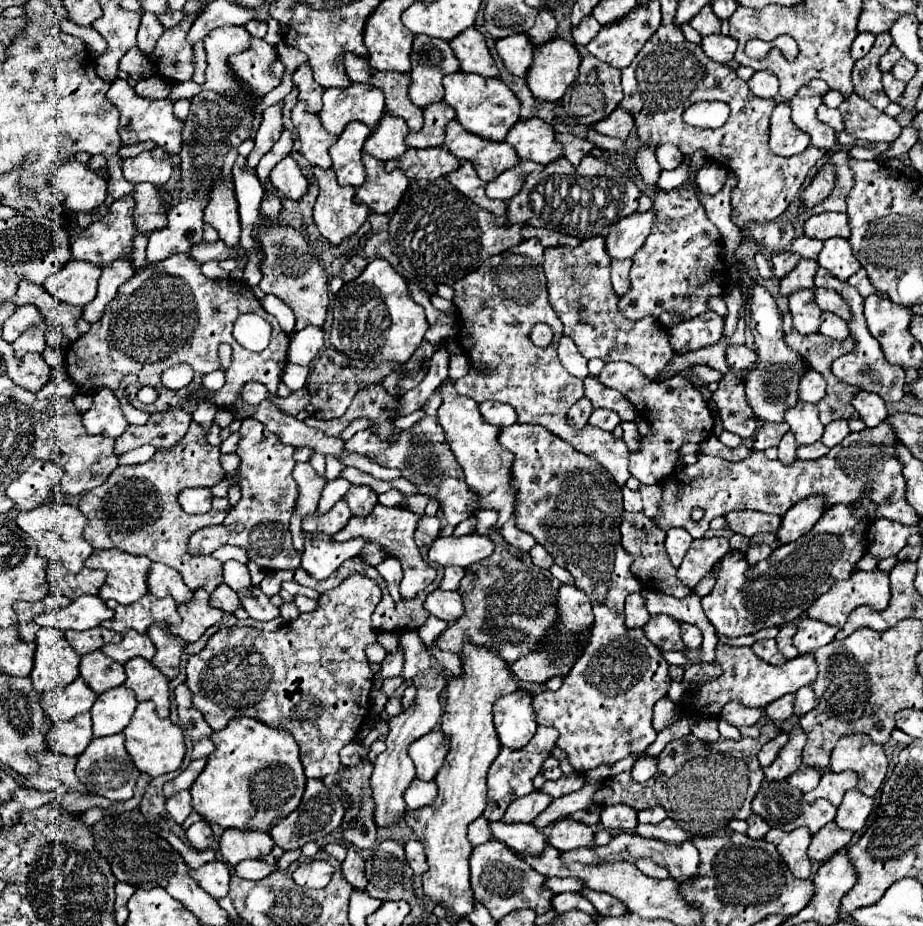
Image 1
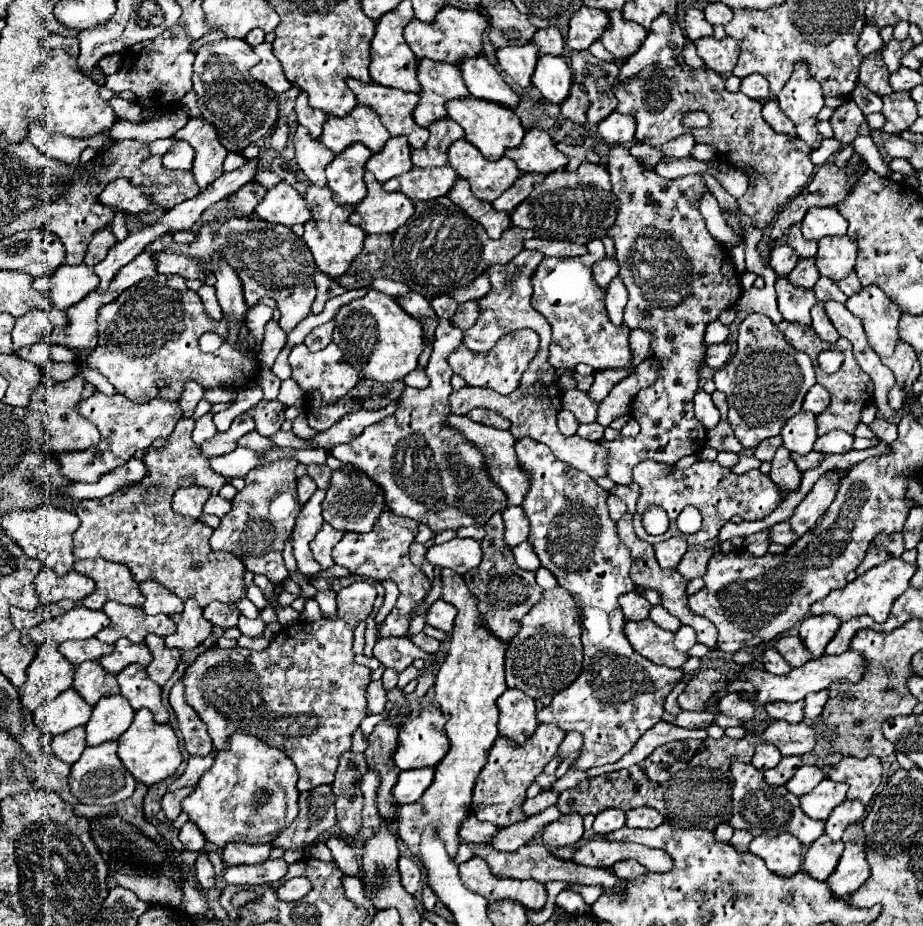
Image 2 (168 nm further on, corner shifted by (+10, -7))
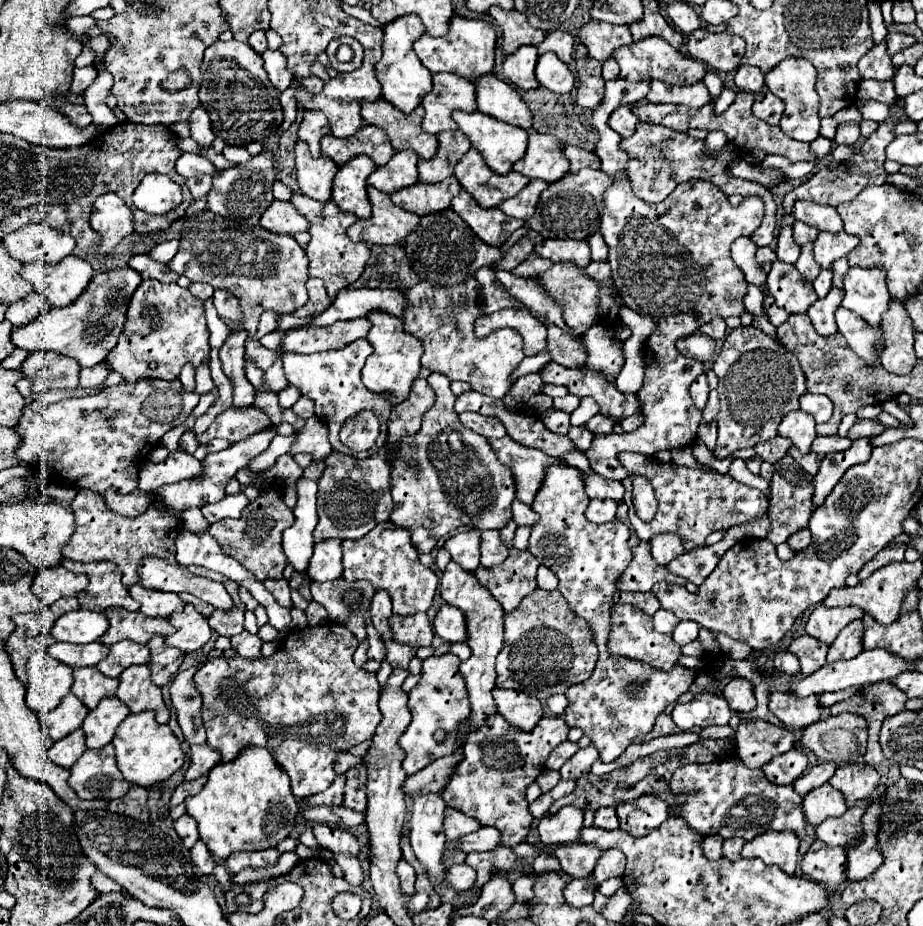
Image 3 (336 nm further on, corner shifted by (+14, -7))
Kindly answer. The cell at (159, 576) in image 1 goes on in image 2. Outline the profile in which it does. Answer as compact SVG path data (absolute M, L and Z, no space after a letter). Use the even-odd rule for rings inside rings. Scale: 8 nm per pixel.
M154 581L140 583L140 593L146 597L142 609L148 615L158 615L158 613L174 615L184 609L184 601L180 597L176 597L172 591L156 585Z

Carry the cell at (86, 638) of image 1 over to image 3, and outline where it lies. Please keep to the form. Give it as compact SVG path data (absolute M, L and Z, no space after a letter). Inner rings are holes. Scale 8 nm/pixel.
M54 643L48 653L54 659L60 659L62 663L70 667L86 667L96 665L108 655L108 647L102 643L88 643L88 645L74 645L74 643Z

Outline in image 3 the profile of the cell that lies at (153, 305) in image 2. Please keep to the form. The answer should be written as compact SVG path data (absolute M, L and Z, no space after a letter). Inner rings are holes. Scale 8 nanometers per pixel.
M144 279L128 303L124 333L120 333L120 341L104 363L120 373L124 383L140 381L140 377L174 381L186 363L194 367L208 365L210 349L202 301L176 283L166 285L156 279Z

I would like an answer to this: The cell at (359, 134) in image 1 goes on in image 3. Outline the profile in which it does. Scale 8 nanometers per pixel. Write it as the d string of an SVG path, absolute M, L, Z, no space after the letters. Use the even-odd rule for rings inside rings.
M354 157L348 165L340 165L336 179L332 181L332 199L342 211L350 211L356 217L370 217L370 201L366 195L366 179L376 169L370 157Z

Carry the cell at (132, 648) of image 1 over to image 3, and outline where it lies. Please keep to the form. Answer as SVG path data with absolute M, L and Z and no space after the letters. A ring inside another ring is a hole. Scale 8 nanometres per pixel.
M118 641L110 647L108 657L102 659L96 667L108 677L118 677L134 663L148 663L148 647L132 641Z

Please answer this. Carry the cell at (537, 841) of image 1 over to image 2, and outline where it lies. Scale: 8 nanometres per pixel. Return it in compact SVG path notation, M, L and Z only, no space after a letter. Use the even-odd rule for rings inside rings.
M472 813L460 823L458 835L464 843L486 843L492 833L496 833L496 825L492 823L484 823L484 821L476 821L476 817L472 817Z

